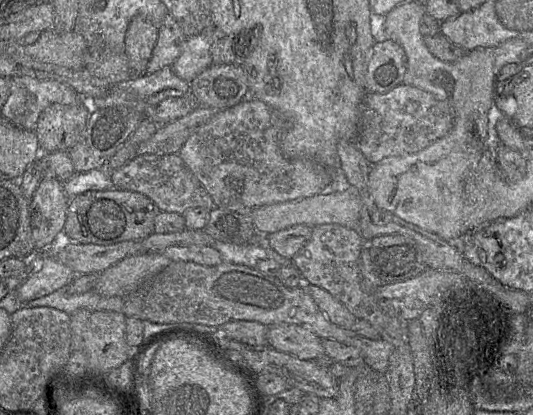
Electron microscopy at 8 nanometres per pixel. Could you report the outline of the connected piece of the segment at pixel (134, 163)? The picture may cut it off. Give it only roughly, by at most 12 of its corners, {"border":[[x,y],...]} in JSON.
{"border":[[144,154],[110,173],[163,212],[214,202],[178,154]]}

